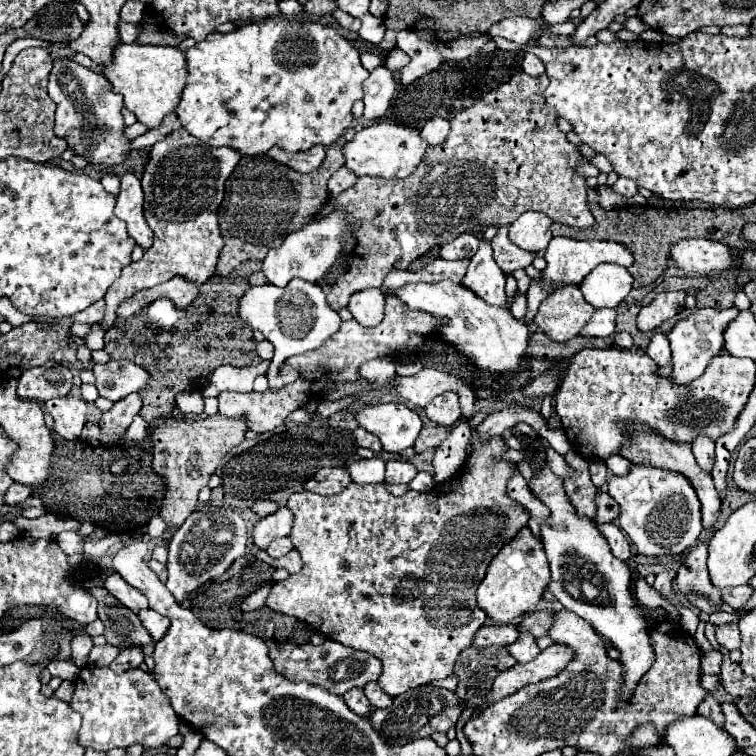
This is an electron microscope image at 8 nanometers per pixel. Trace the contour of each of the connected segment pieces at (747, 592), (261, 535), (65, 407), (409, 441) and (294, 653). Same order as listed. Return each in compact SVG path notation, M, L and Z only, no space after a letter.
M739 585L739 587L727 587L727 589L723 589L721 597L723 597L723 601L729 607L739 609L739 607L743 607L747 603L747 599L751 597L751 593L753 593L753 589L749 585Z
M279 507L273 515L257 521L253 529L253 541L259 549L267 549L273 539L287 537L293 529L293 513L287 507Z
M67 395L67 397L51 399L43 407L55 421L55 433L59 433L63 439L79 437L87 413L87 403L83 399Z
M383 403L383 405L365 405L355 411L359 427L379 437L383 449L389 453L399 453L407 447L413 447L423 423L421 417L405 405Z
M269 639L267 645L269 645L269 655L273 659L275 671L279 675L287 677L289 681L307 681L307 683L325 687L327 691L331 691L335 695L345 695L353 687L363 689L367 683L377 681L381 675L381 661L375 655L343 647L343 645L329 641L329 639L319 647L315 647L311 643L305 643L301 647L285 643L279 647L273 639Z

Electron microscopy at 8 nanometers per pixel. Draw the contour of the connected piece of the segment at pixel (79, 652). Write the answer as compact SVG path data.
M75 635L71 641L71 661L79 669L83 669L89 663L89 651L93 647L93 641L89 635Z

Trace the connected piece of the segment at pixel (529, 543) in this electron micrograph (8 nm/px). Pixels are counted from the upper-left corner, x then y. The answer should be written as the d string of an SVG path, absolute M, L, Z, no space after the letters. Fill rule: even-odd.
M525 527L517 533L513 541L503 545L501 553L497 553L487 569L485 579L477 589L477 601L481 609L497 623L517 621L523 613L527 613L543 595L549 583L549 563L545 557L543 543Z

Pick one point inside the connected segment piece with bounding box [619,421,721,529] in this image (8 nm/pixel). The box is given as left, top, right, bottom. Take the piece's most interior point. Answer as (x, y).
(642, 443)

